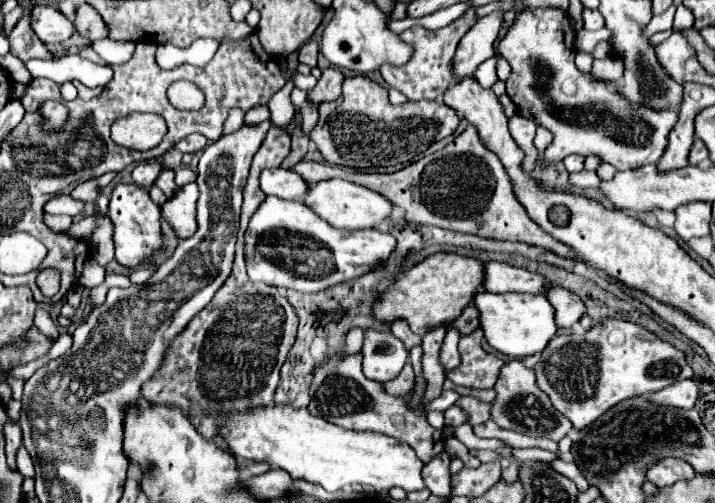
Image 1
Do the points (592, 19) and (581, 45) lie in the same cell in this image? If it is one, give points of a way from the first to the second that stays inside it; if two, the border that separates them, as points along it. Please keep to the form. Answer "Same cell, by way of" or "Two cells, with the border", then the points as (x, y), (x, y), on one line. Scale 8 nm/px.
Two cells, with the border (584, 27), (589, 31), (597, 31), (605, 26)

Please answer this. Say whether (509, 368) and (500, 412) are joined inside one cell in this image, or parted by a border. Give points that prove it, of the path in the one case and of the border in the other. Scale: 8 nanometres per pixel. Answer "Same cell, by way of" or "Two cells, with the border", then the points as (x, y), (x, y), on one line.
Same cell, by way of (510, 394)

